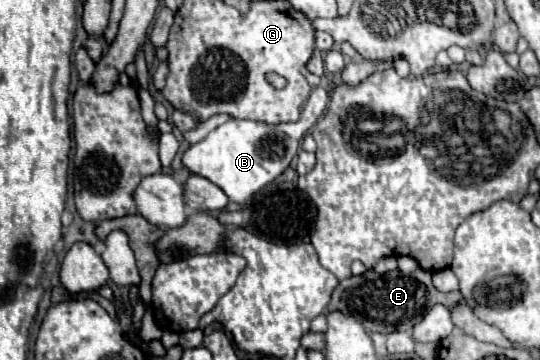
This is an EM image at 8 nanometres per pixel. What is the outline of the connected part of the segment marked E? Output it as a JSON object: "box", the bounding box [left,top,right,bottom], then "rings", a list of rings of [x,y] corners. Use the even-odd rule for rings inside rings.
{"box":[328,268,462,334],"rings":[[[422,268],[414,270],[412,274],[402,274],[400,270],[394,270],[384,276],[370,270],[362,276],[352,276],[348,280],[342,280],[336,286],[328,308],[342,310],[346,314],[356,314],[368,332],[390,334],[394,330],[412,330],[414,324],[418,324],[422,320],[424,312],[430,310],[434,304],[452,306],[460,300],[462,300],[460,292],[444,294],[444,292],[436,290],[432,284],[430,272],[426,272]]]}

